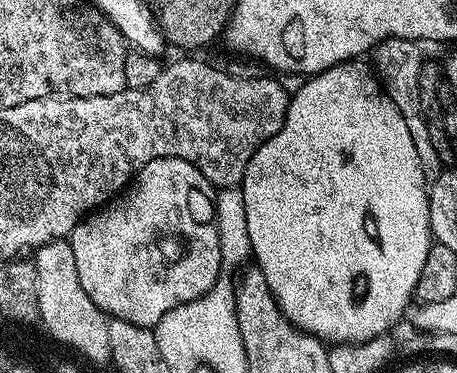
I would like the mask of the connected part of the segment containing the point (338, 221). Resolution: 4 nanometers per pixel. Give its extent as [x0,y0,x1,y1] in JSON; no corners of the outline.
[239,62,435,346]

